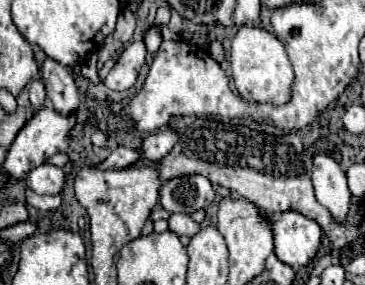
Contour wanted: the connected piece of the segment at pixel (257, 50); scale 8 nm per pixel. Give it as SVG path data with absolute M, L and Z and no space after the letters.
M242 26L238 34L232 40L230 48L230 66L232 66L232 78L238 94L246 102L272 102L274 106L282 106L292 96L292 64L288 62L288 54L284 44L270 32L262 28Z

